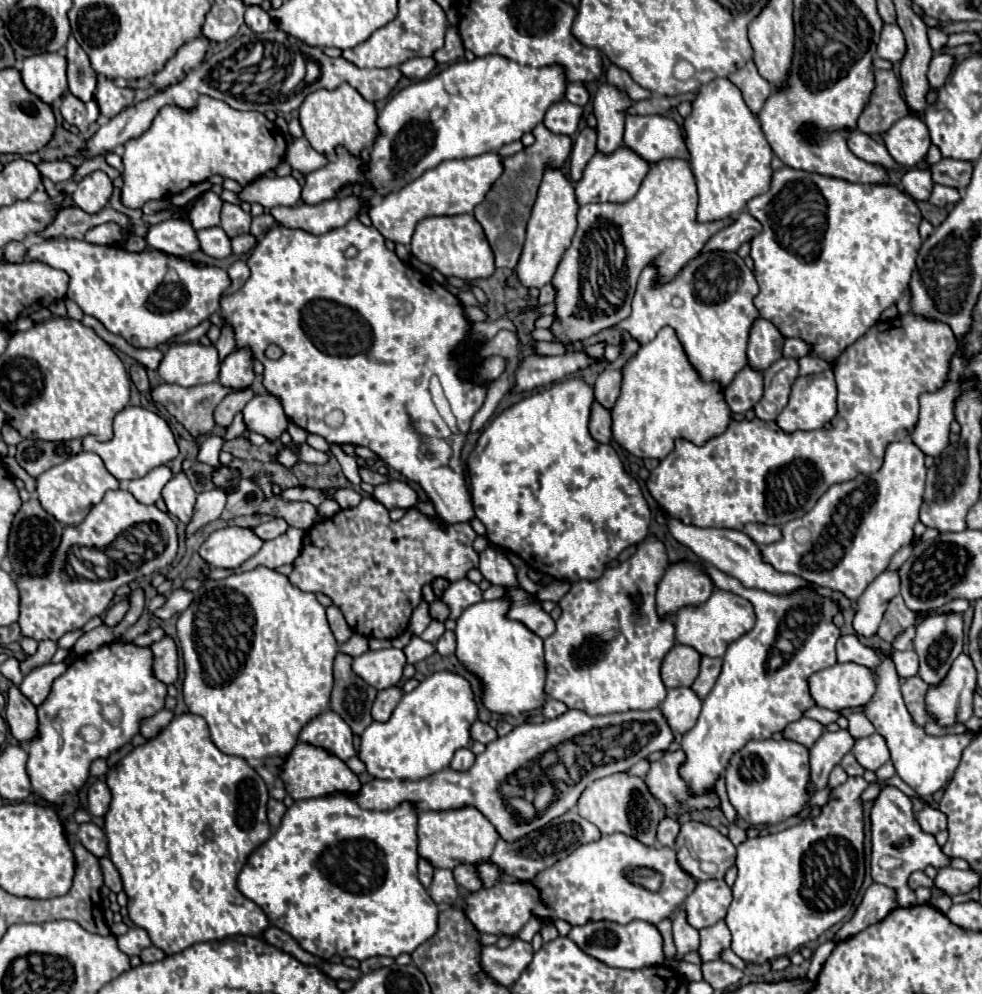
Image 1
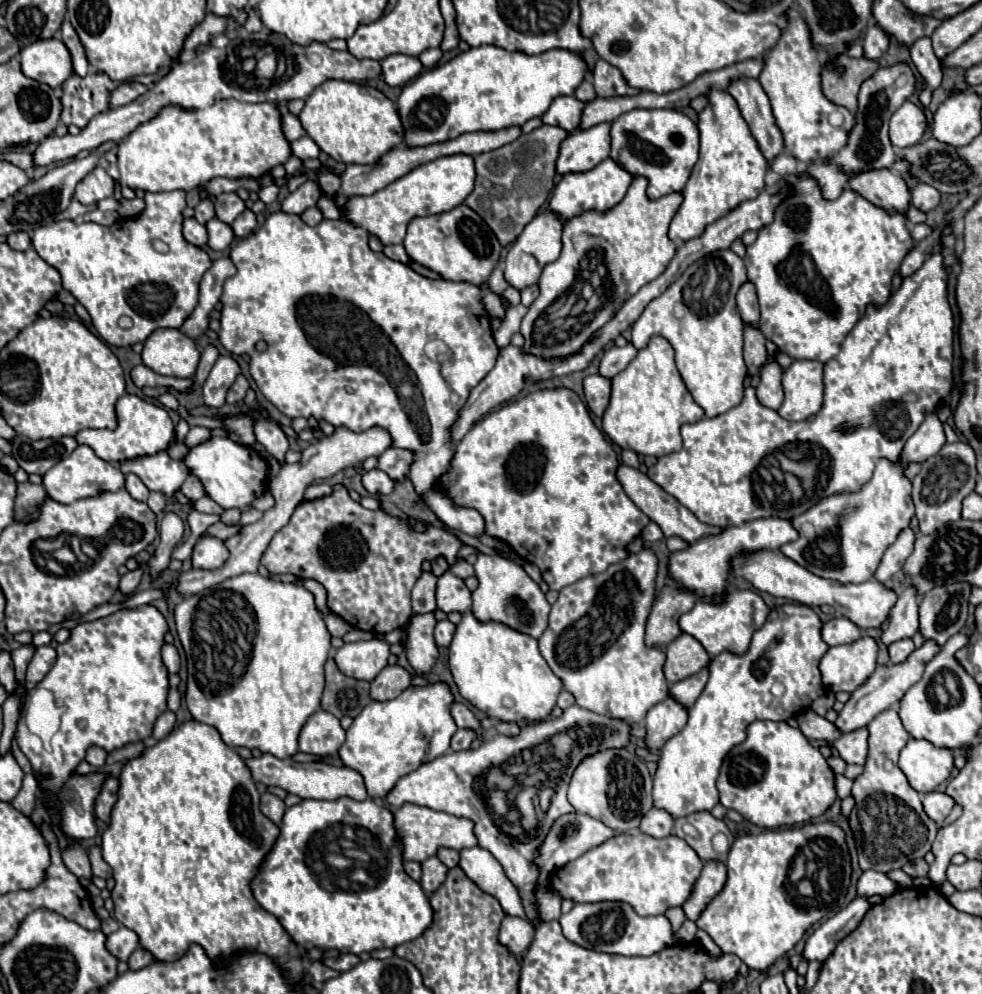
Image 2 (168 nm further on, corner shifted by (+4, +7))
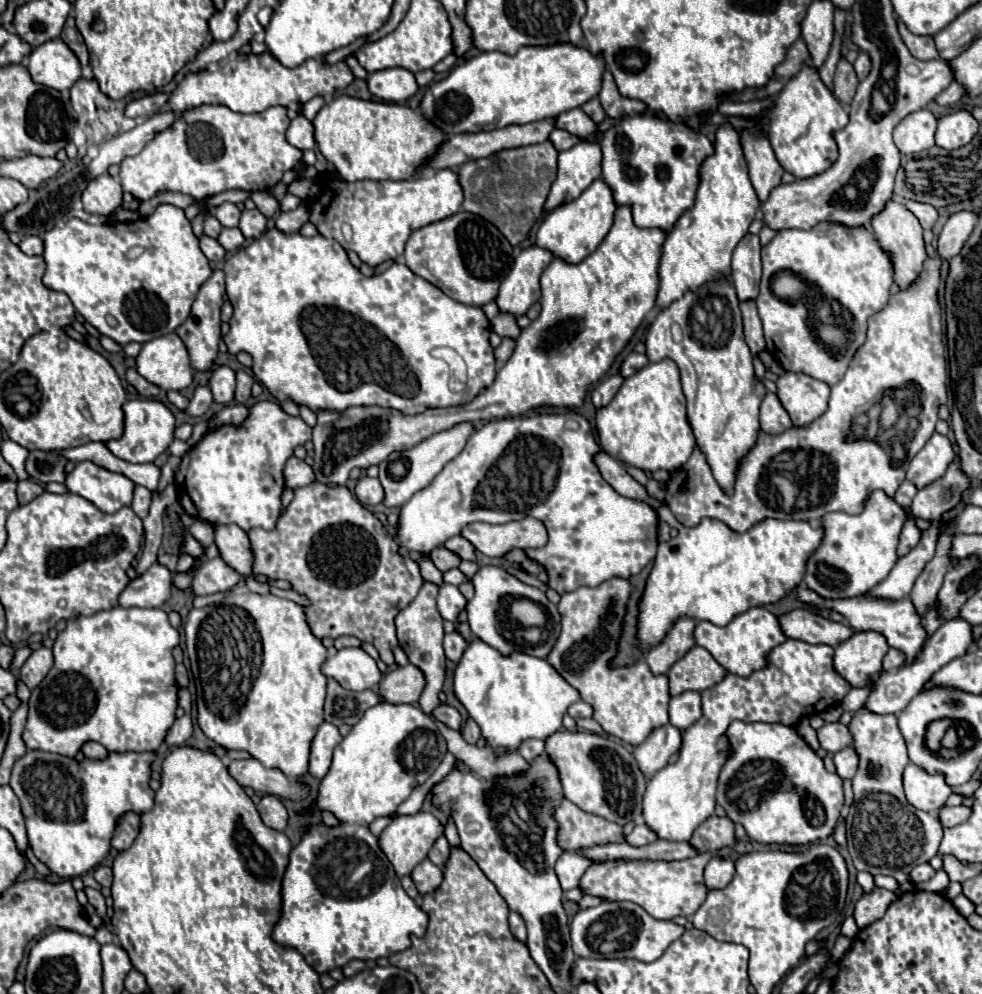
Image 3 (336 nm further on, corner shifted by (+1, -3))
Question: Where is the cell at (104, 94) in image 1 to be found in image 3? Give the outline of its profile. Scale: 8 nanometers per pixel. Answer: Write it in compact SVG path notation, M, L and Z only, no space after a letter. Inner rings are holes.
M163 92L131 100L127 104L127 108L125 108L125 116L129 116L129 118L147 118L147 116L153 116L155 112L159 112L159 108L163 108L165 102L167 102L167 94L163 94Z

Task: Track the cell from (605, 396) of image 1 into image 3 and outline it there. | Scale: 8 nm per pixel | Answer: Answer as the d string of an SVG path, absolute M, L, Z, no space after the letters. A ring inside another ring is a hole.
M631 352L625 360L623 360L623 364L621 364L621 368L619 368L619 374L623 376L623 378L629 378L629 376L633 376L639 368L643 368L643 366L647 366L647 356L645 354L635 354L635 352Z

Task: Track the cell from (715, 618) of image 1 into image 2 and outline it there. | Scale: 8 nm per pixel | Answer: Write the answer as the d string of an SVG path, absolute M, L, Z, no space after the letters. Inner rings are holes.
M730 590L724 598L724 604L708 604L698 600L696 606L680 618L680 628L694 636L710 656L718 656L720 652L744 654L750 646L752 634L766 622L770 608L766 602L750 590Z

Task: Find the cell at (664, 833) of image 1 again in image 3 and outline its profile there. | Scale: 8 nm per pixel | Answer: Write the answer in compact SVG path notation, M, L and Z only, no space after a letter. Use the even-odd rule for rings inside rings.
M637 824L633 828L633 832L627 836L627 842L633 846L645 846L645 844L653 844L657 840L659 840L659 836L647 824Z

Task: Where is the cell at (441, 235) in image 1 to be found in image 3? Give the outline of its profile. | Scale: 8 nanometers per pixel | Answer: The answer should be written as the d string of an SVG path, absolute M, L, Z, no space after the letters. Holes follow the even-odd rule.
M461 210L455 216L415 230L407 240L405 260L413 274L435 284L453 300L483 306L497 298L499 286L513 264L513 246L493 224Z

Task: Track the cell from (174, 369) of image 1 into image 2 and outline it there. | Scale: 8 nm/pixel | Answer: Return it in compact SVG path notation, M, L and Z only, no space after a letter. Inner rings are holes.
M154 330L142 350L142 362L156 374L192 378L200 360L196 342L180 330Z

